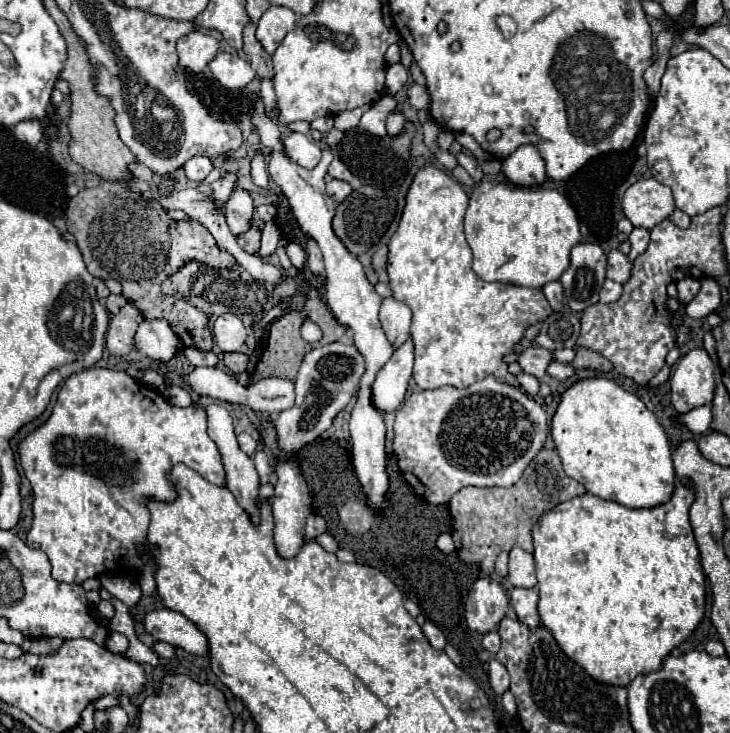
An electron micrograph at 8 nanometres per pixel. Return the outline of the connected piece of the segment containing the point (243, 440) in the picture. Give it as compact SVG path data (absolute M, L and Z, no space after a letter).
M241 433L241 435L237 435L237 439L239 439L241 451L245 451L249 457L253 457L253 455L255 455L255 449L257 449L255 439L253 439L249 433Z

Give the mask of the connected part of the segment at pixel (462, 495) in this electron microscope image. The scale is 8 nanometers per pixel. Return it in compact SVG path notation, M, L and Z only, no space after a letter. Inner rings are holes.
M543 449L523 471L521 479L511 485L511 487L489 487L489 489L479 489L479 487L463 487L461 491L457 491L451 501L449 501L449 511L451 511L451 519L453 519L453 541L457 547L457 555L459 559L463 559L465 563L477 563L481 567L481 573L489 575L493 573L495 567L495 559L501 551L511 551L513 547L521 547L527 553L533 553L533 543L531 543L531 529L537 523L537 519L551 511L555 505L569 501L573 497L579 497L587 493L585 487L581 483L577 483L575 479L567 477L561 465L561 457L555 449Z

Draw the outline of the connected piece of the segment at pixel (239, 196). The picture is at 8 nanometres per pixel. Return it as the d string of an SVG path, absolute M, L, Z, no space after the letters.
M237 187L231 193L229 201L225 203L225 217L227 217L227 225L233 235L241 235L251 227L253 199L245 189Z

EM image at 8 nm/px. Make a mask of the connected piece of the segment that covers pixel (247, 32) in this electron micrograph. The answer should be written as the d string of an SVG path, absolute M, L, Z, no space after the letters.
M253 21L247 23L247 27L243 29L243 55L247 57L249 65L253 67L253 71L265 79L265 77L273 77L273 63L271 63L271 55L261 47L261 43L255 39L255 29L257 25Z

